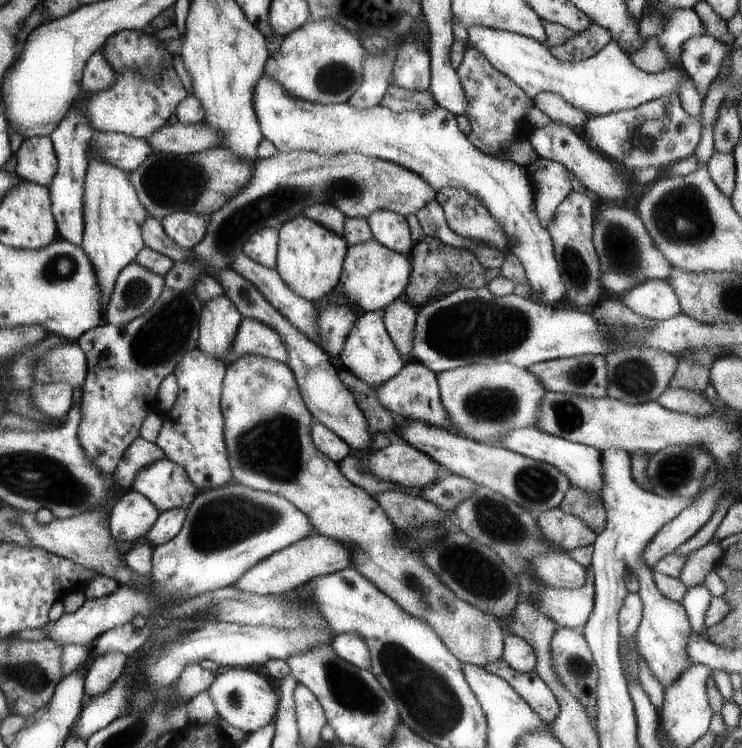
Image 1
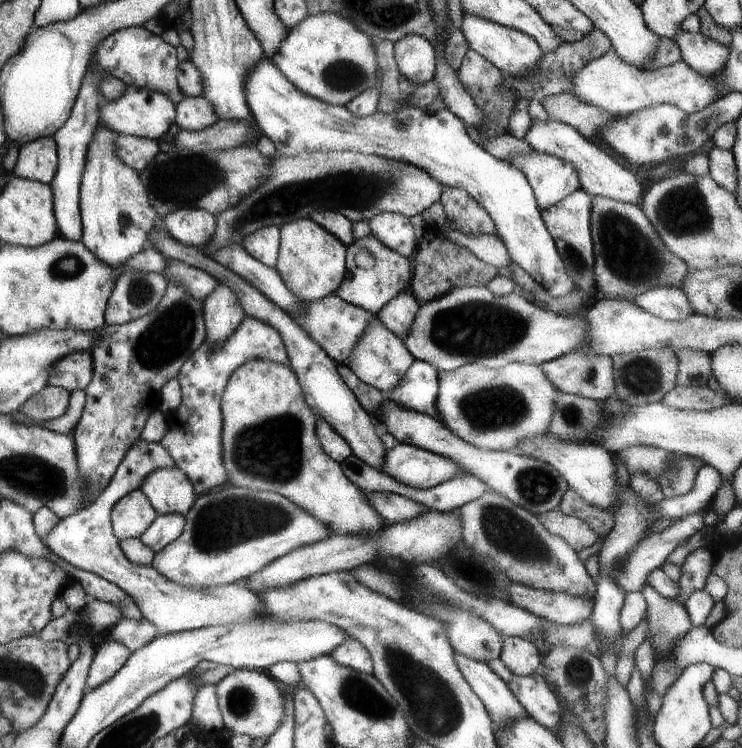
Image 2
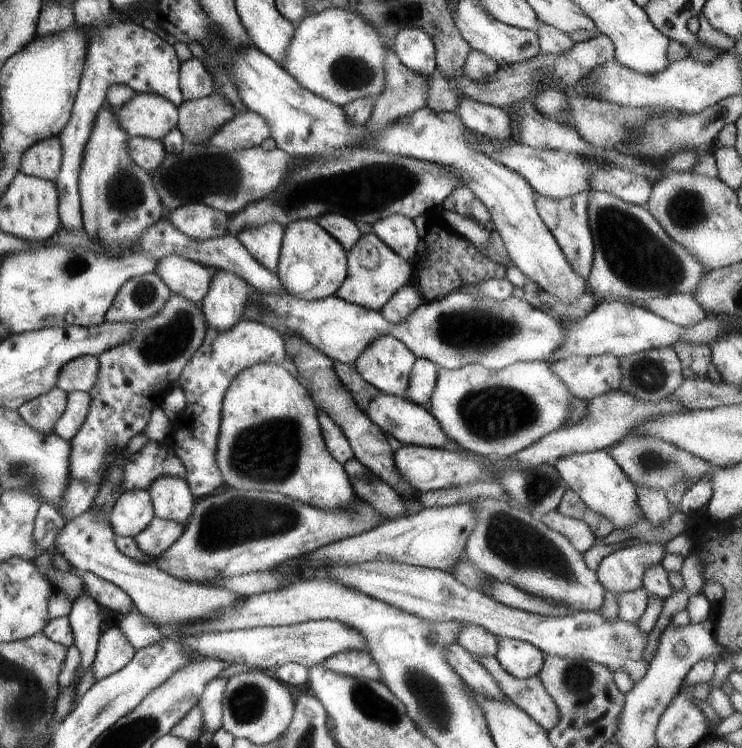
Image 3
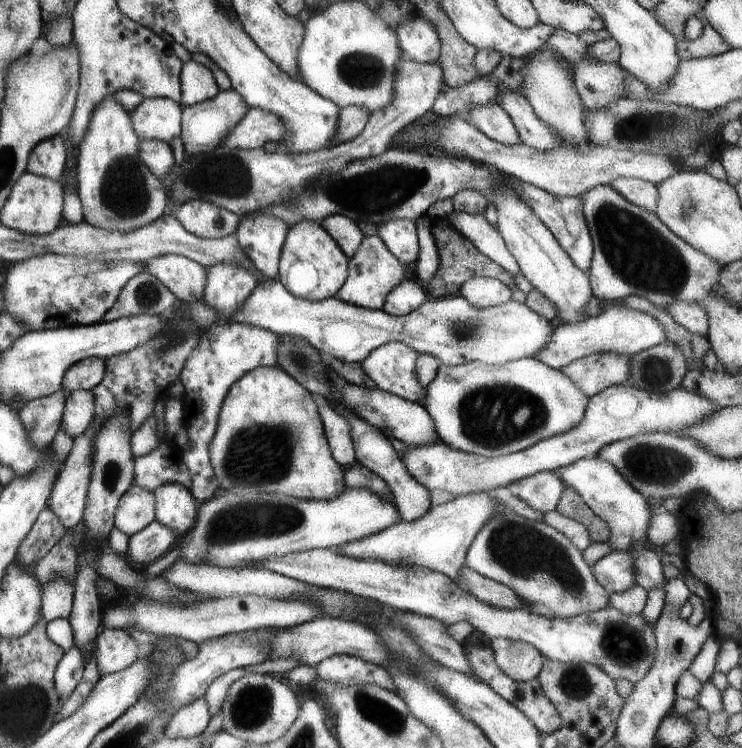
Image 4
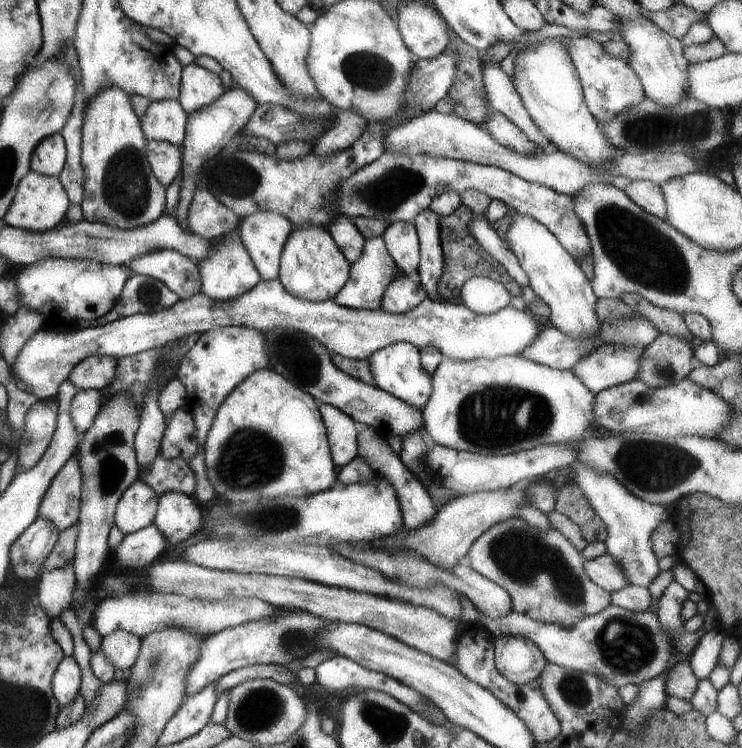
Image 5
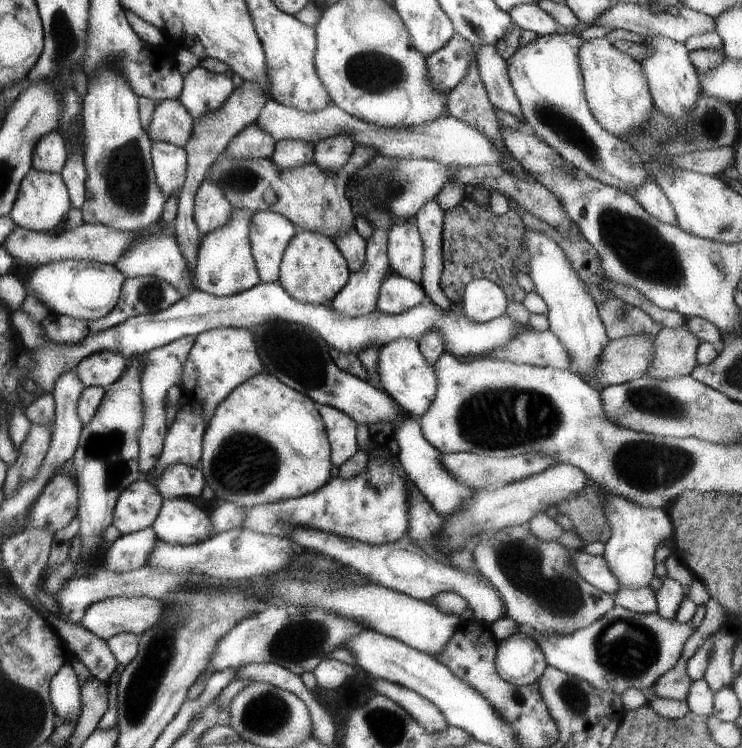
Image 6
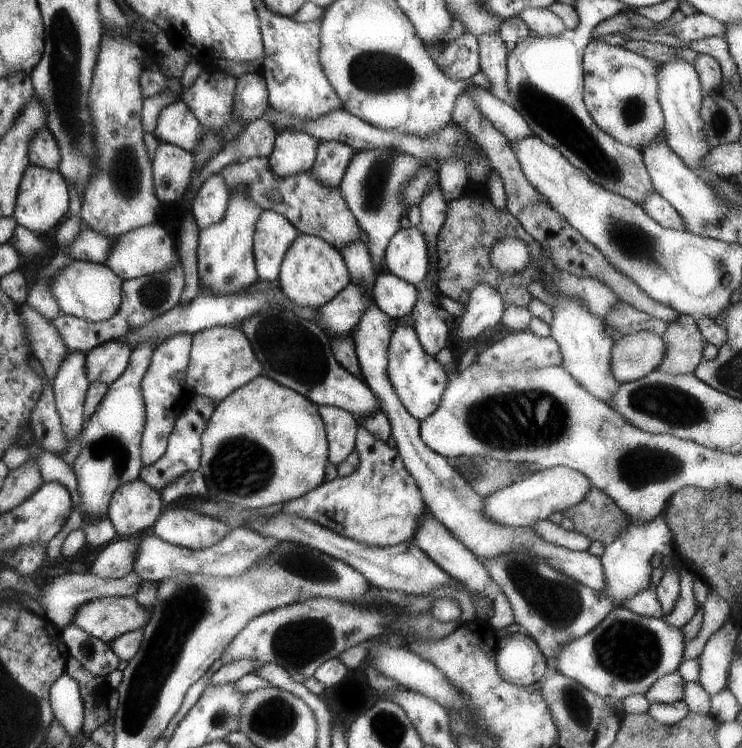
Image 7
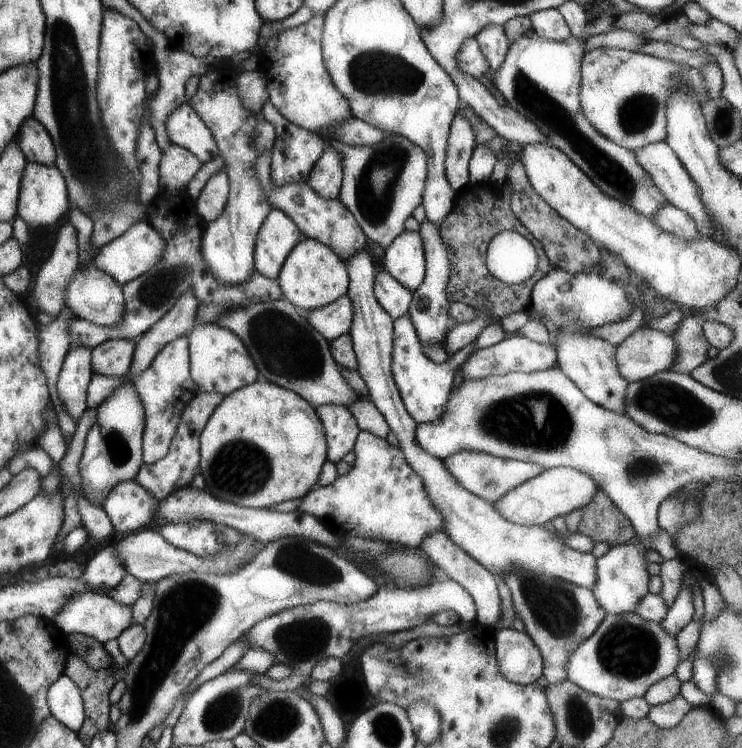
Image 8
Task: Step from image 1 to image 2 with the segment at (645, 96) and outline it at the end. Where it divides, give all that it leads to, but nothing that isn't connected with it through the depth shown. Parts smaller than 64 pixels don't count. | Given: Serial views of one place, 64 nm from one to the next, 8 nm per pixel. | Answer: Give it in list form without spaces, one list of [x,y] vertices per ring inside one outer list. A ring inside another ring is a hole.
[[[462,14],[459,30],[465,38],[468,48],[480,54],[485,60],[489,60],[504,75],[509,74],[515,78],[525,78],[529,72],[535,72],[535,64],[543,53],[533,37],[527,36],[519,30],[505,28],[501,24],[483,20],[483,18],[473,16],[473,14]],[[613,47],[607,48],[603,56],[597,56],[589,64],[581,66],[571,78],[566,92],[575,94],[579,102],[587,102],[599,110],[611,114],[626,115],[627,113],[649,108],[654,104],[672,104],[683,112],[696,113],[713,101],[715,76],[701,76],[691,70],[683,60],[661,66],[651,71],[635,68],[624,60],[619,60]]]

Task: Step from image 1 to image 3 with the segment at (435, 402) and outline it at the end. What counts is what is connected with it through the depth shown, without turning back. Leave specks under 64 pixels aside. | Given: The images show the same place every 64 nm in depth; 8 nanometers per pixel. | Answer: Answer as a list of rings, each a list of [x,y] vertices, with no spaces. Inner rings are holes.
[[[427,358],[415,359],[402,398],[426,408],[429,404],[429,396],[433,392],[433,386],[435,386],[437,371],[438,366],[435,366],[431,360],[427,360]]]

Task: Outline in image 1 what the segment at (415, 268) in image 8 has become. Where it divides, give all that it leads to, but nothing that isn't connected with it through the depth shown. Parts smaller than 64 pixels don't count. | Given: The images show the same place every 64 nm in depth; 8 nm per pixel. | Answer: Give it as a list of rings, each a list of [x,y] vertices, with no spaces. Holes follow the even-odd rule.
[[[374,210],[367,216],[366,221],[374,240],[381,244],[381,246],[393,252],[403,254],[403,256],[409,256],[415,242],[409,236],[409,227],[403,215],[397,214],[397,212],[391,212],[390,210]]]

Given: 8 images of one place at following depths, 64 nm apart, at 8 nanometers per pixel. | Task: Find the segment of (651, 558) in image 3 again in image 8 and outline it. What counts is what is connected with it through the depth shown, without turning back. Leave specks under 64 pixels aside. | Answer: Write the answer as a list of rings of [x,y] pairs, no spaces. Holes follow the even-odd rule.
[[[357,250],[344,262],[348,274],[348,289],[346,290],[353,314],[348,330],[352,340],[354,355],[358,364],[357,372],[367,386],[368,398],[377,407],[381,416],[387,422],[391,432],[397,439],[397,448],[403,452],[403,458],[409,468],[421,478],[425,494],[429,502],[435,506],[439,516],[443,518],[443,526],[449,540],[459,550],[463,550],[487,572],[498,578],[503,578],[515,570],[529,570],[531,574],[545,574],[575,584],[591,588],[596,582],[596,558],[567,548],[555,531],[550,531],[548,525],[521,525],[507,522],[493,508],[493,503],[483,500],[457,484],[457,480],[447,472],[439,458],[429,456],[415,442],[417,423],[408,415],[399,391],[391,374],[391,351],[393,344],[392,318],[379,306],[375,300],[373,282],[375,268],[369,252]]]

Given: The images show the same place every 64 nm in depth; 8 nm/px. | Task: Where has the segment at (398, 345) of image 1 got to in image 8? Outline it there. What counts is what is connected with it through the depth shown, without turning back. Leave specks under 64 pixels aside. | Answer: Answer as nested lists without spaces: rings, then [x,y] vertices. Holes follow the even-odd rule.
[[[381,270],[375,274],[373,290],[379,306],[392,318],[403,316],[408,311],[412,292],[406,286],[399,284],[387,271]]]

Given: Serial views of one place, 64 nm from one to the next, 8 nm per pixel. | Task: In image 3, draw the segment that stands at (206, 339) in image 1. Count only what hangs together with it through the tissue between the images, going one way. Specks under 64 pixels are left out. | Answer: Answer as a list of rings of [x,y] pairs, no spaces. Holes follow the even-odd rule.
[[[217,269],[211,276],[205,296],[199,302],[206,324],[217,332],[231,328],[242,319],[247,294],[253,291],[251,284],[237,274]]]

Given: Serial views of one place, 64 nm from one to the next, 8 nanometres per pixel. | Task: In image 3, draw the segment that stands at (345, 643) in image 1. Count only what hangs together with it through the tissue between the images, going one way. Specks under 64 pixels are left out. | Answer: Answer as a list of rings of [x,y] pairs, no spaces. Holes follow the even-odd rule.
[[[340,650],[324,659],[322,665],[339,676],[381,682],[376,662],[373,662],[370,654],[361,650]]]

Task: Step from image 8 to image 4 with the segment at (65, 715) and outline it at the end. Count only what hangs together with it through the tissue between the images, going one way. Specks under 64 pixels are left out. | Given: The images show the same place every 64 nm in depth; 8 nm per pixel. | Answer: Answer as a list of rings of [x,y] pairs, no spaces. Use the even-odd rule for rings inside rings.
[[[75,645],[64,651],[54,672],[55,692],[60,702],[64,701],[77,686],[84,668],[79,649]]]

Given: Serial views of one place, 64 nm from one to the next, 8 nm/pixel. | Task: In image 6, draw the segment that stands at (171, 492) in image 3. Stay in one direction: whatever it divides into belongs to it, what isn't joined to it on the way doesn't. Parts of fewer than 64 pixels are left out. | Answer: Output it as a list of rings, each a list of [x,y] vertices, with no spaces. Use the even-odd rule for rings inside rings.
[[[184,497],[163,498],[150,526],[159,541],[171,545],[193,545],[211,536],[209,512],[198,501]]]

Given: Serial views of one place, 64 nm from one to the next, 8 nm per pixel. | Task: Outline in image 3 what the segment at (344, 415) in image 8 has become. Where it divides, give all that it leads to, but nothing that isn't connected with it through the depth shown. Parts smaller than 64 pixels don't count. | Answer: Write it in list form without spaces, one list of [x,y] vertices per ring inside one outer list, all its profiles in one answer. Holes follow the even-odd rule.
[[[318,410],[317,420],[321,438],[331,458],[334,458],[339,464],[345,464],[347,460],[351,460],[353,453],[350,444],[343,436],[343,432],[339,430],[339,426],[331,420],[331,416]]]

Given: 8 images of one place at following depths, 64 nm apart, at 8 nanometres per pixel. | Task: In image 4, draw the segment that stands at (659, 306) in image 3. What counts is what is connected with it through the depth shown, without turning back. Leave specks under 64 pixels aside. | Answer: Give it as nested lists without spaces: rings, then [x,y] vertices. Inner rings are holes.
[[[671,302],[663,310],[677,324],[681,324],[685,330],[702,337],[707,337],[708,316],[706,312],[703,312],[703,308],[699,308],[699,304],[695,304],[695,302]]]

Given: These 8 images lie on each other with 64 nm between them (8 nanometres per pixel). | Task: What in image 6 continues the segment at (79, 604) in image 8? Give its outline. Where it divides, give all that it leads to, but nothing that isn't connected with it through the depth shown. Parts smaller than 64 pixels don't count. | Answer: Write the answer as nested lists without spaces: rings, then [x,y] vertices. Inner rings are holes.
[[[146,595],[110,597],[92,603],[85,610],[79,626],[103,641],[118,633],[132,633],[141,636],[143,632],[159,623],[163,612],[164,602],[161,599],[147,597]]]

